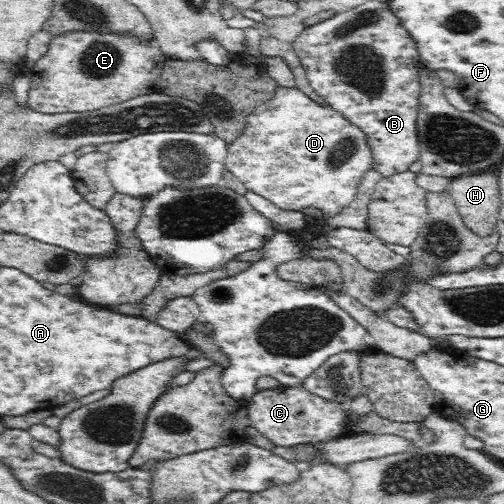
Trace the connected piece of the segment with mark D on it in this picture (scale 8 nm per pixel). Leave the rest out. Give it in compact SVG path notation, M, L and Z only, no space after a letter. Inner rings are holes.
M279 85L274 97L257 106L246 121L240 138L227 145L225 169L234 174L247 191L264 197L282 210L298 211L314 206L324 211L324 217L319 219L326 219L354 202L361 179L373 168L374 153L368 133L328 103L318 104L296 87Z

